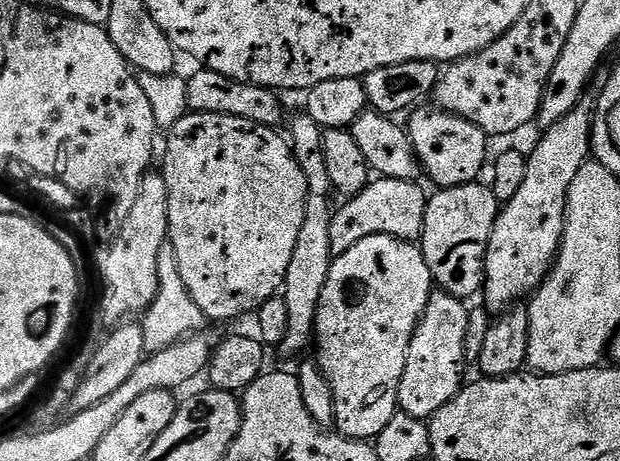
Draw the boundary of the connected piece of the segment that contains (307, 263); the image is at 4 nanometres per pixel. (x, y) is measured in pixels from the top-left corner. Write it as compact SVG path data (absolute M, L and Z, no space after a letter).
M299 114L290 124L290 132L294 156L298 159L300 170L304 170L308 182L308 198L304 210L304 226L300 226L300 238L296 238L296 250L292 250L292 262L288 262L286 281L280 289L282 301L288 306L288 330L280 345L280 351L286 356L294 356L297 352L304 351L309 344L311 347L320 294L324 294L324 282L328 282L328 270L332 259L328 242L332 189L328 178L328 166L324 166L323 129L319 128L312 117Z

